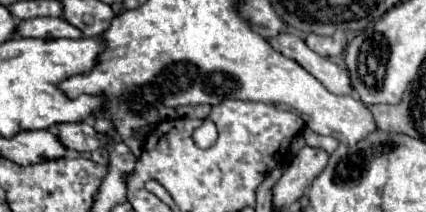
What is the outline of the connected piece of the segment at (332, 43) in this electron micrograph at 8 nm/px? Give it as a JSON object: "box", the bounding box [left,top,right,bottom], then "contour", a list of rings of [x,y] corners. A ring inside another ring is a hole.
{"box":[306,31,346,57],"contour":[[[336,31],[332,37],[320,37],[310,33],[306,37],[306,45],[322,57],[336,57],[346,49],[346,35],[344,31]]]}

